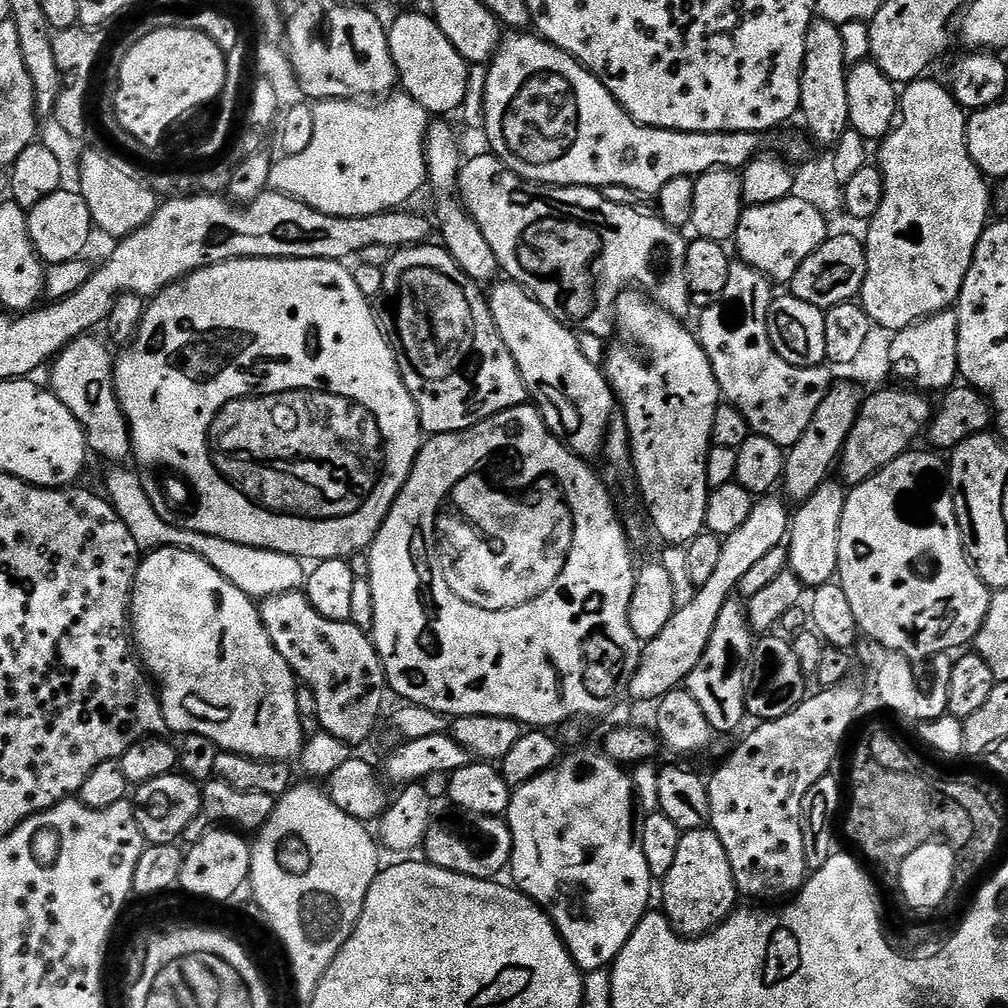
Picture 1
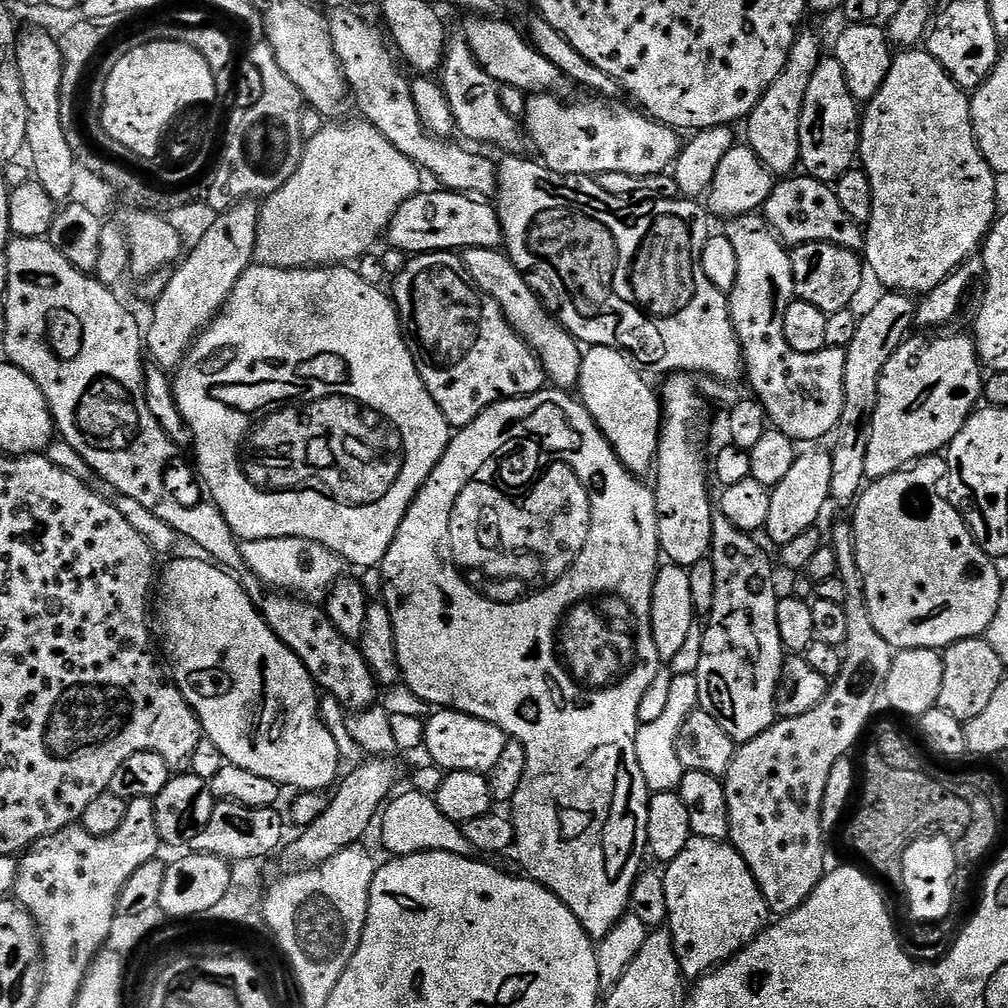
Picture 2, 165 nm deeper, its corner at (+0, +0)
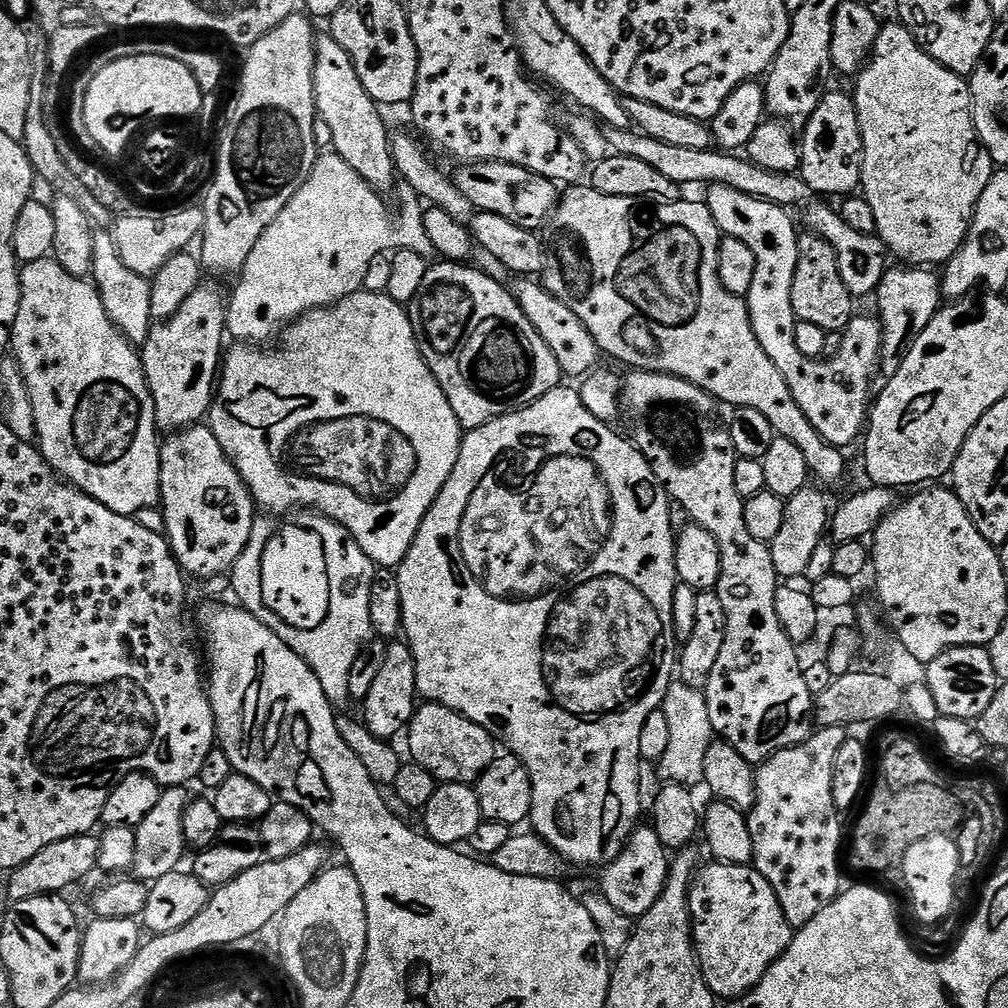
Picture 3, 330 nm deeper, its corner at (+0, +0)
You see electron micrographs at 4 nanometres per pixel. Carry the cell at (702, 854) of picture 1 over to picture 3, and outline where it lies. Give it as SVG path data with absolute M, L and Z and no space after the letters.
M708 862L708 865L701 867L697 871L693 882L692 889L688 891L688 913L692 916L692 942L696 950L696 961L700 963L700 973L706 982L706 986L715 994L717 1001L731 1002L739 1000L741 996L751 992L754 986L758 986L758 982L762 982L762 978L766 974L766 970L770 970L770 966L779 956L783 956L784 952L790 946L794 929L786 922L786 914L782 910L782 906L778 902L778 894L774 890L774 886L770 886L770 882L766 882L766 878L762 878L762 874L752 864L722 864L719 862Z

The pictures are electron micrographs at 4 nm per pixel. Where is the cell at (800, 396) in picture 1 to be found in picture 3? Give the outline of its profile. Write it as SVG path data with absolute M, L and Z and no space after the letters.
M722 184L711 185L707 192L708 209L721 233L746 242L754 253L754 282L746 299L750 324L754 326L758 344L766 350L774 366L778 366L782 378L786 378L786 386L790 386L790 394L794 394L794 402L798 402L802 414L810 418L810 426L822 434L827 444L847 449L847 444L861 439L866 428L870 397L873 395L872 375L877 375L880 366L882 334L879 319L875 315L853 315L843 331L842 348L838 354L828 359L806 358L794 342L798 321L792 309L792 283L798 266L800 236L795 222L788 217L791 216L789 209L752 198L750 194L742 194L742 190Z

